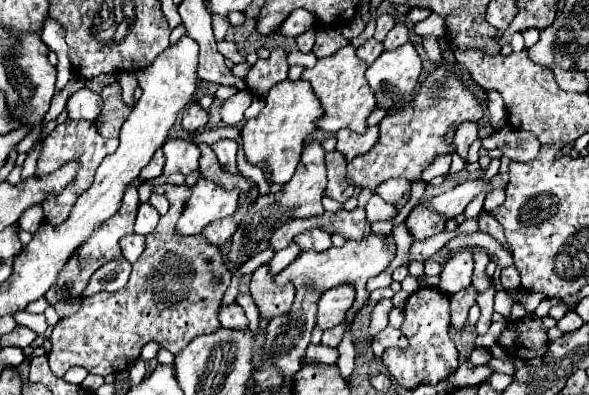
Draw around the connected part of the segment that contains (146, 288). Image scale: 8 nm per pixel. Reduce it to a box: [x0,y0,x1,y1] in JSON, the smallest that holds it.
[48,184,232,378]

